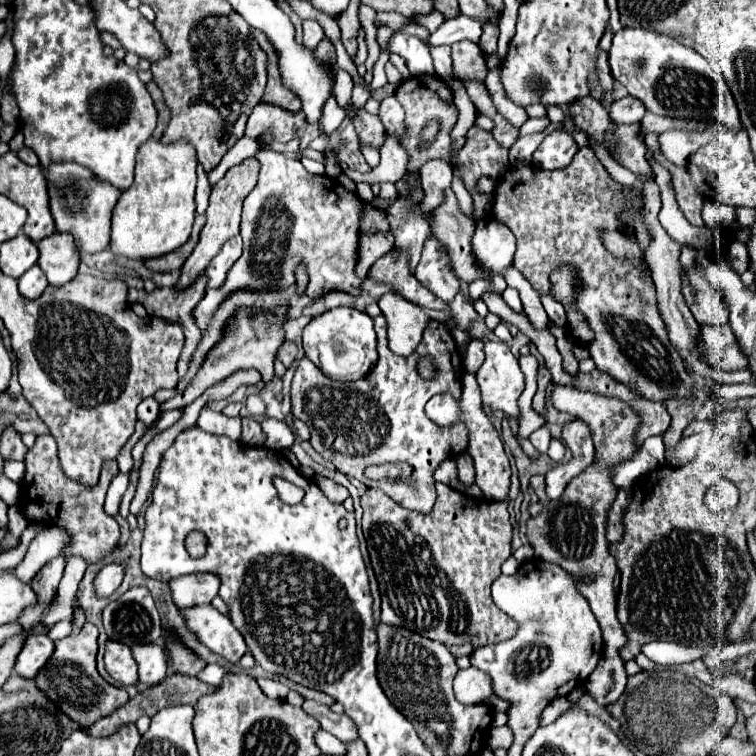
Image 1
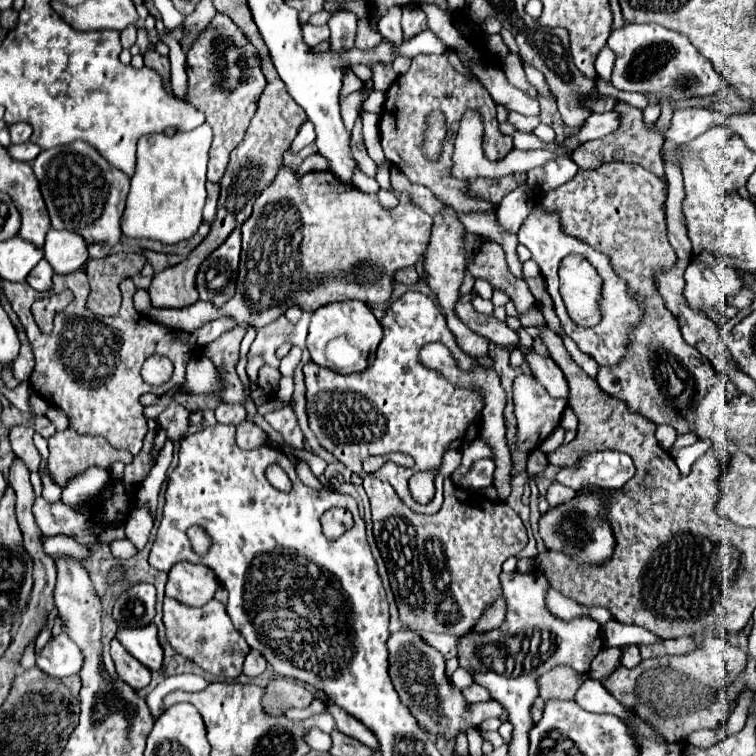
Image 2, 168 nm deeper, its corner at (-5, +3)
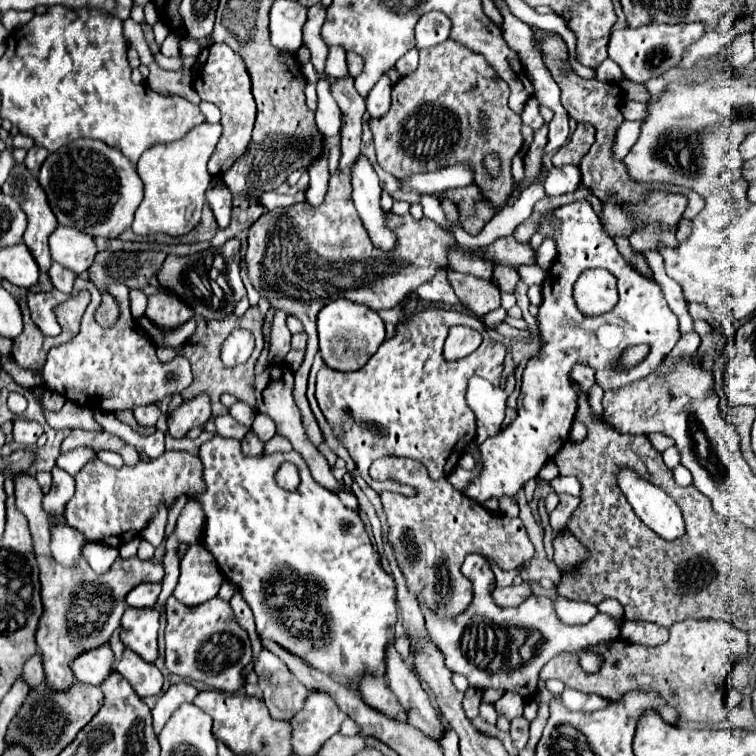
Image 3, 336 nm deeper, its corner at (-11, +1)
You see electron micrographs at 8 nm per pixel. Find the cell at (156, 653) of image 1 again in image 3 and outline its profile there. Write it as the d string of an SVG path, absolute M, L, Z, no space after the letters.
M128 606L122 616L120 636L124 646L134 650L148 662L154 662L158 656L158 644L156 644L158 618L160 618L160 610L156 606L152 608Z

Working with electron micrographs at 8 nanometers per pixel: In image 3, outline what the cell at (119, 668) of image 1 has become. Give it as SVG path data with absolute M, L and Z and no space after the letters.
M128 648L124 650L122 658L116 662L116 670L130 682L130 686L140 698L154 696L162 690L162 682L164 682L162 672L152 662L142 660L136 652Z

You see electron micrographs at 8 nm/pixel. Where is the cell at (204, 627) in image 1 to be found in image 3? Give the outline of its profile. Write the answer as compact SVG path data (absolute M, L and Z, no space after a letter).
M174 596L166 602L166 668L186 680L204 682L222 692L240 692L244 682L240 670L252 662L248 632L238 626L230 604L212 598L198 606L184 606Z

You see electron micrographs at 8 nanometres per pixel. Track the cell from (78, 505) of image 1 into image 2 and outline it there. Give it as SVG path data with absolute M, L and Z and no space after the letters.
M70 428L62 430L62 432L56 432L54 436L48 438L48 448L50 448L50 456L48 456L48 474L50 478L54 480L54 484L58 484L60 488L66 488L68 482L92 468L92 466L98 466L98 468L104 468L108 470L114 462L124 462L124 464L130 464L132 460L132 454L126 452L126 450L116 450L116 448L110 448L106 444L106 440L94 440L94 436L78 436L76 432L70 432Z

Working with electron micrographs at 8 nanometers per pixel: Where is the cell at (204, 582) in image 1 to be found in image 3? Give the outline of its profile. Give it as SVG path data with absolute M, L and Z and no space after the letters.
M196 542L180 560L180 578L174 598L186 606L198 606L218 594L222 580L224 576L212 554L202 542Z

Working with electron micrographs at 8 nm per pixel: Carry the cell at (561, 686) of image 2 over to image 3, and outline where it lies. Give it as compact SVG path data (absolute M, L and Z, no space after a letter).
M684 620L678 622L670 628L670 640L660 646L642 646L642 644L632 644L626 640L612 640L612 642L602 642L592 648L598 656L602 656L602 666L594 674L586 674L580 664L578 656L572 652L560 654L552 658L542 670L540 678L558 678L564 682L564 686L586 692L586 694L596 694L604 700L616 700L620 694L626 694L628 690L656 690L666 702L672 702L680 710L680 718L688 722L702 722L702 724L716 724L728 718L728 708L724 706L724 696L726 696L726 676L732 670L732 660L738 654L748 652L748 634L742 630L736 630L730 622L712 622L712 620Z

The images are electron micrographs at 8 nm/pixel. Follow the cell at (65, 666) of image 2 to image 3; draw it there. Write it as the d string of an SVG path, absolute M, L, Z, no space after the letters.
M108 644L100 646L76 658L76 662L72 662L72 670L80 682L100 686L114 672L114 652Z

